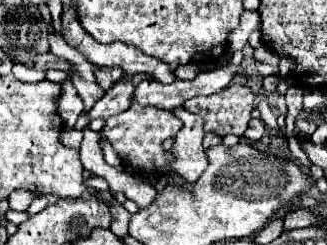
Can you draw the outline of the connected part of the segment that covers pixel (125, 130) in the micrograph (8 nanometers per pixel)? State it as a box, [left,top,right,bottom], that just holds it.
[99,101,187,187]

